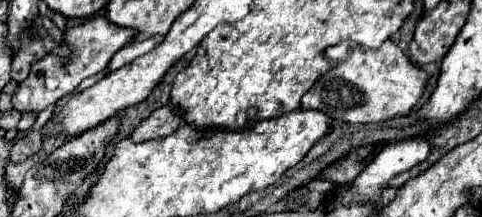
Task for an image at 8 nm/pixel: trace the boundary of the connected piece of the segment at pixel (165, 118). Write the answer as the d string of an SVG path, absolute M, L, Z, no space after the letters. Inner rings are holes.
M166 105L162 109L156 109L138 127L134 127L134 131L130 133L130 139L134 143L142 143L142 141L166 137L166 135L172 135L178 129L178 125L180 125L180 117L172 111L172 107Z

